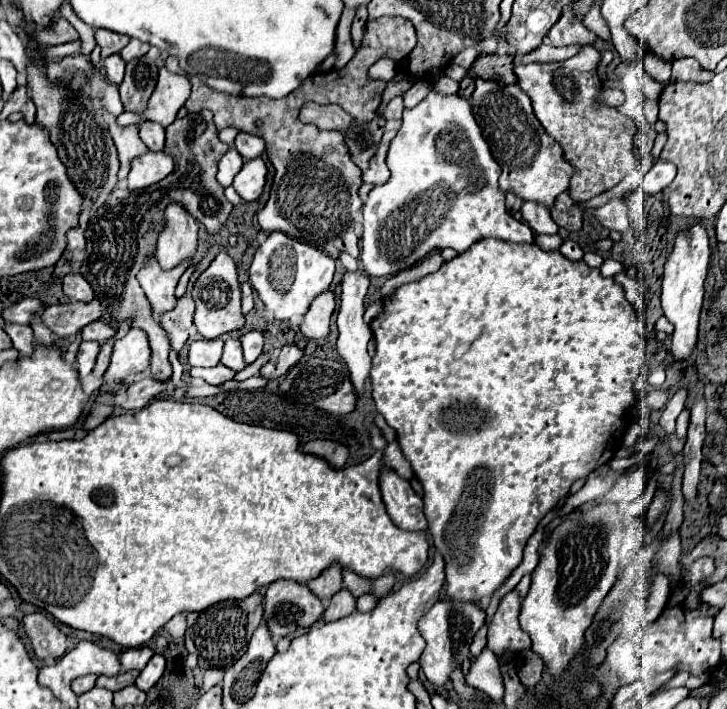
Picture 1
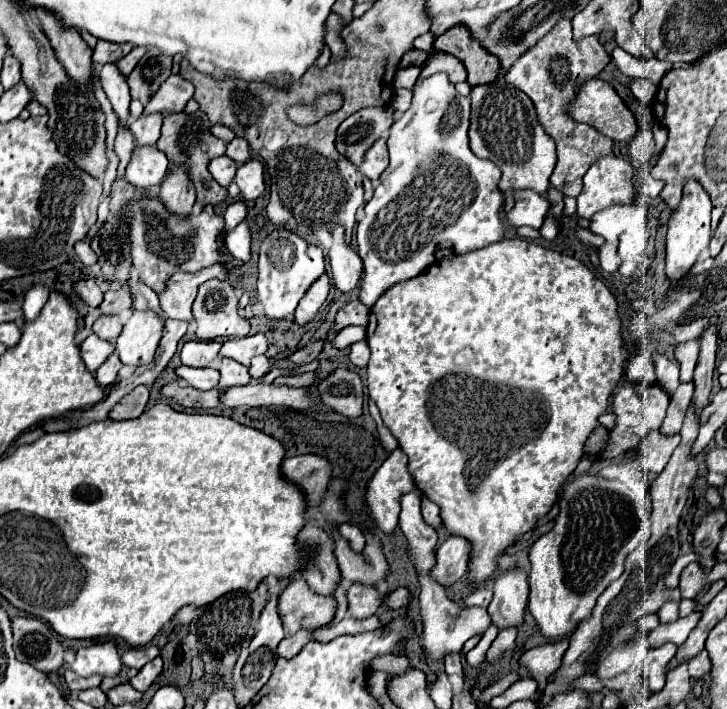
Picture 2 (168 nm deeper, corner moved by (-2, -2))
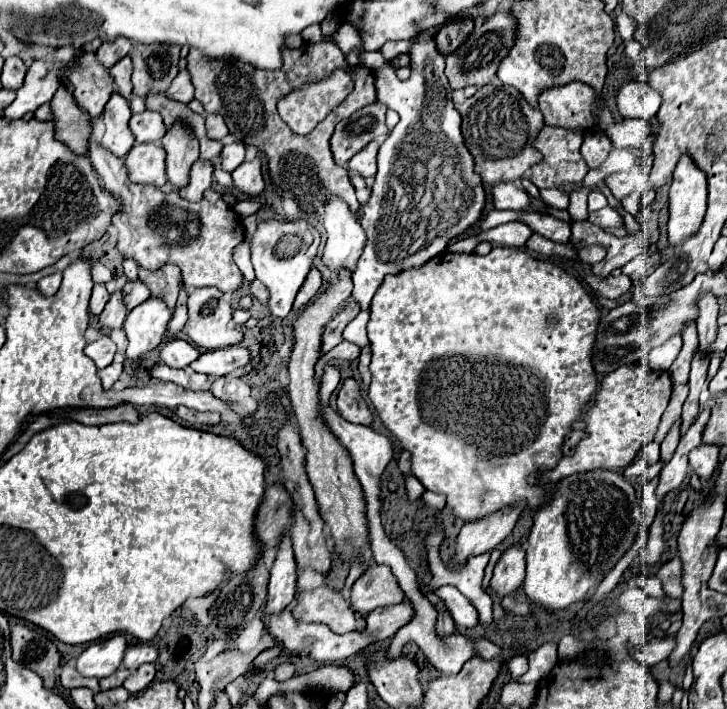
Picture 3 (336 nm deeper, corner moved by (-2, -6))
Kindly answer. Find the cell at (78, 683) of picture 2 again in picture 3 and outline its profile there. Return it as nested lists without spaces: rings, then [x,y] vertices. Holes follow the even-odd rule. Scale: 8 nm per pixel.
[[[71,663],[63,665],[63,671],[61,671],[61,677],[59,677],[61,685],[65,689],[73,689],[73,687],[89,687],[91,691],[99,691],[99,681],[97,679],[89,679],[89,677],[83,677]]]

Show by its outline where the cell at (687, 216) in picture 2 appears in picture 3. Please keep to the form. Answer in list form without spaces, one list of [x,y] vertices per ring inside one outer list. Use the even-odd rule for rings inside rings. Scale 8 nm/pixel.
[[[683,155],[675,167],[669,187],[669,241],[683,243],[701,227],[707,211],[707,175],[695,165],[689,155]]]

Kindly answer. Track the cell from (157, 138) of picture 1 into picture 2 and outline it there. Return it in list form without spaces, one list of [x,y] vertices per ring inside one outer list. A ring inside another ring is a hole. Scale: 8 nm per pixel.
[[[159,113],[147,117],[141,115],[133,125],[129,125],[129,129],[133,131],[139,145],[155,145],[161,135],[161,123],[163,123],[163,115]]]

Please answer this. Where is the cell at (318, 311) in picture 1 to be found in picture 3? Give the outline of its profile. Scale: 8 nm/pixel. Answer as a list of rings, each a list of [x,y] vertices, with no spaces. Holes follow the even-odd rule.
[[[313,267],[313,269],[309,271],[303,287],[299,289],[299,293],[297,293],[297,297],[295,297],[293,309],[295,309],[295,311],[301,311],[311,299],[315,299],[315,295],[319,293],[319,289],[321,289],[321,273]]]

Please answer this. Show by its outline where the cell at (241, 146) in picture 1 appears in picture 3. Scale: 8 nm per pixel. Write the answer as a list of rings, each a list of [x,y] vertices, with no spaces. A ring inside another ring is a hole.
[[[235,141],[231,145],[225,145],[219,157],[221,157],[223,169],[231,173],[235,167],[239,167],[245,161],[245,145],[239,143],[239,141]]]

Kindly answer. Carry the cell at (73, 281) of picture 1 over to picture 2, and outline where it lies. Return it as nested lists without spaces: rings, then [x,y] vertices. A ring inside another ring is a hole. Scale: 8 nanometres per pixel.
[[[81,279],[81,281],[77,281],[73,285],[73,291],[89,307],[99,307],[101,301],[103,301],[103,291],[99,289],[99,285],[97,285],[95,279]]]

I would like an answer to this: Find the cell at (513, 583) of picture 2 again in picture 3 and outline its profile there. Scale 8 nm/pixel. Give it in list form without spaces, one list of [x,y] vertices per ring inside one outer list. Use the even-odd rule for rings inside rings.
[[[509,545],[495,565],[491,585],[499,597],[505,597],[515,593],[517,587],[523,585],[523,579],[525,579],[525,549],[521,545]]]

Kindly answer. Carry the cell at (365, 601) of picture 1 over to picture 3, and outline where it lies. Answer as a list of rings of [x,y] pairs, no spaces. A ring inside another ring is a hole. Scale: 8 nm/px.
[[[441,529],[433,531],[427,537],[427,541],[425,541],[425,547],[429,551],[429,569],[435,571],[435,575],[433,575],[431,583],[425,585],[423,593],[429,593],[429,591],[433,591],[435,587],[441,587],[441,585],[453,585],[453,587],[457,587],[473,603],[473,607],[479,613],[479,623],[481,625],[489,625],[493,621],[491,597],[481,587],[483,571],[485,571],[487,561],[489,561],[489,553],[475,555],[465,565],[451,569],[439,557],[439,543],[441,541],[443,541]]]

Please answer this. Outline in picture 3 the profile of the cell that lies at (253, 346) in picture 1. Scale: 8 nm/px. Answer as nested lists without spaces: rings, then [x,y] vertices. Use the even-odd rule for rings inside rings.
[[[233,345],[233,347],[225,347],[225,349],[205,351],[189,367],[193,371],[205,373],[209,377],[223,377],[247,363],[249,363],[249,351]]]

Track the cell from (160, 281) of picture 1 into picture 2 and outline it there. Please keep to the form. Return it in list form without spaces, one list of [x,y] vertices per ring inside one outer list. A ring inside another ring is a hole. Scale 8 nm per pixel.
[[[117,179],[111,189],[111,213],[127,217],[131,223],[131,255],[133,267],[139,271],[139,277],[155,293],[161,293],[161,287],[177,273],[195,273],[213,263],[227,263],[231,255],[219,255],[217,237],[223,231],[223,217],[211,215],[207,211],[191,215],[191,219],[175,219],[159,199],[147,199],[147,195],[137,195],[135,187],[129,187],[125,179]]]

